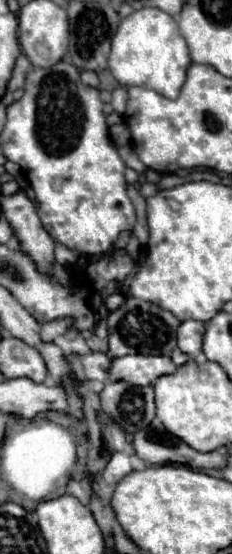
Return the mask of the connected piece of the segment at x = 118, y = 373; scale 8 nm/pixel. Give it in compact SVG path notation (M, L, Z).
M126 355L112 359L110 379L128 381L132 385L154 385L162 375L176 373L178 365L166 355Z

